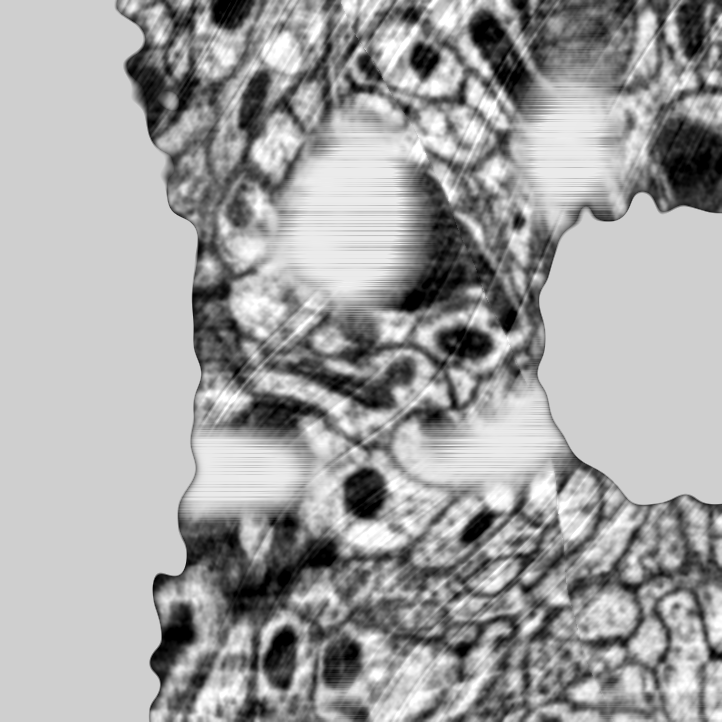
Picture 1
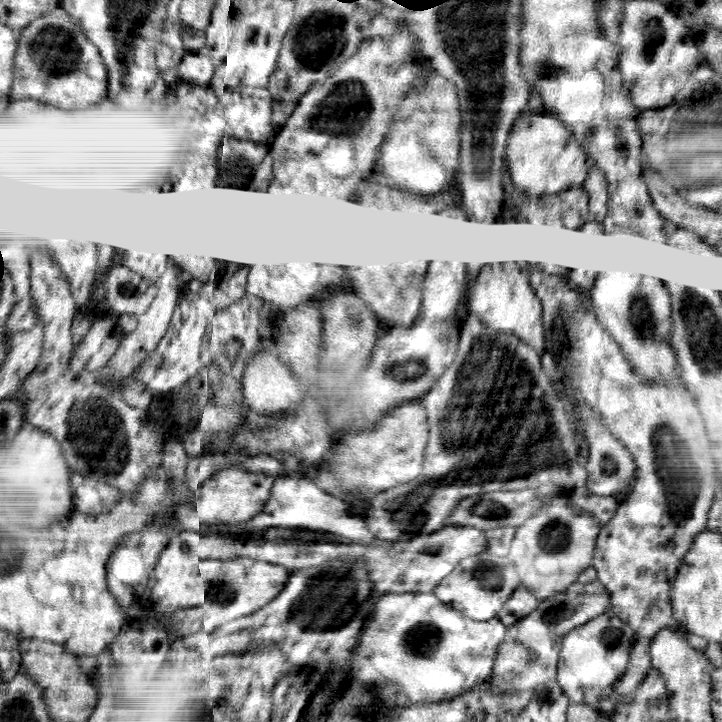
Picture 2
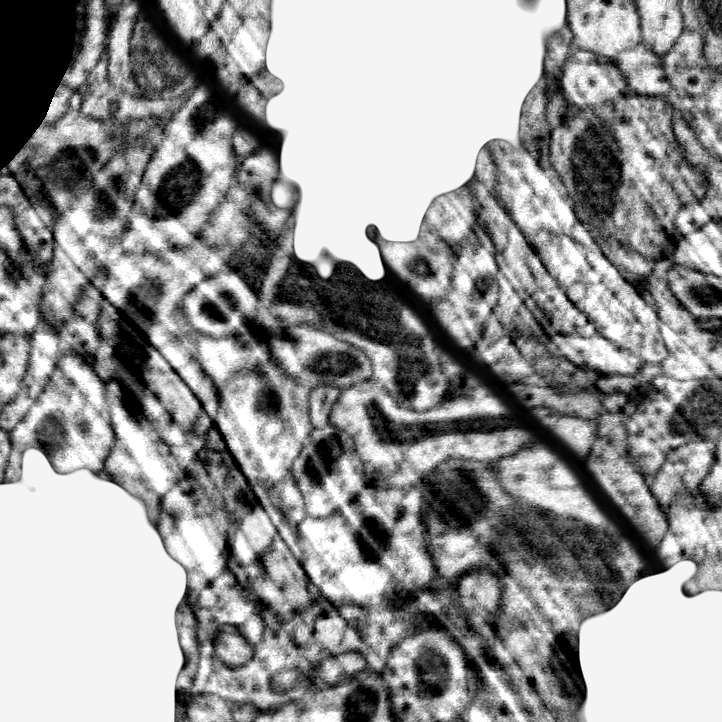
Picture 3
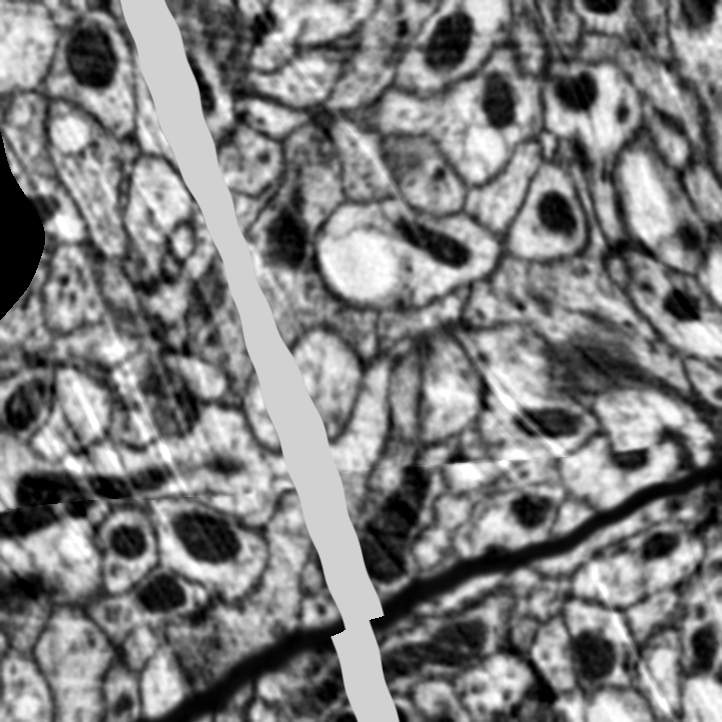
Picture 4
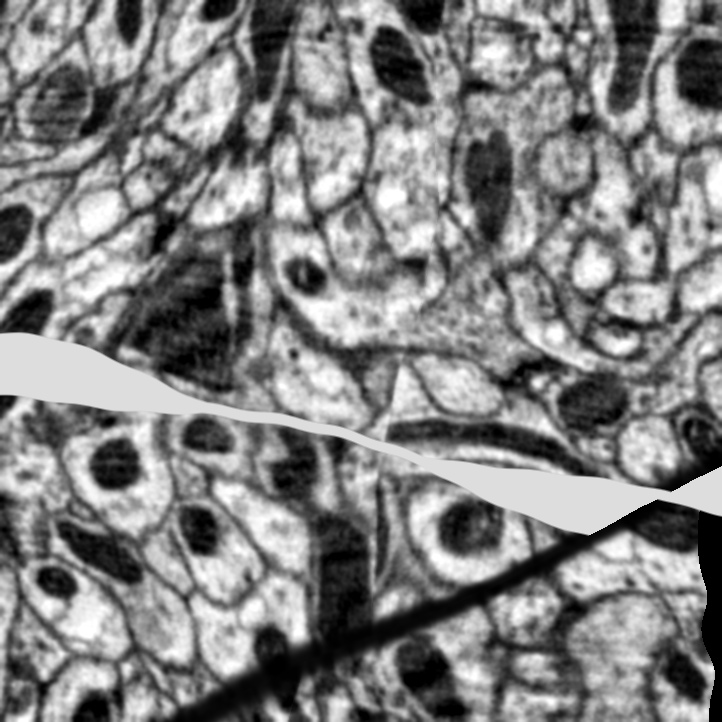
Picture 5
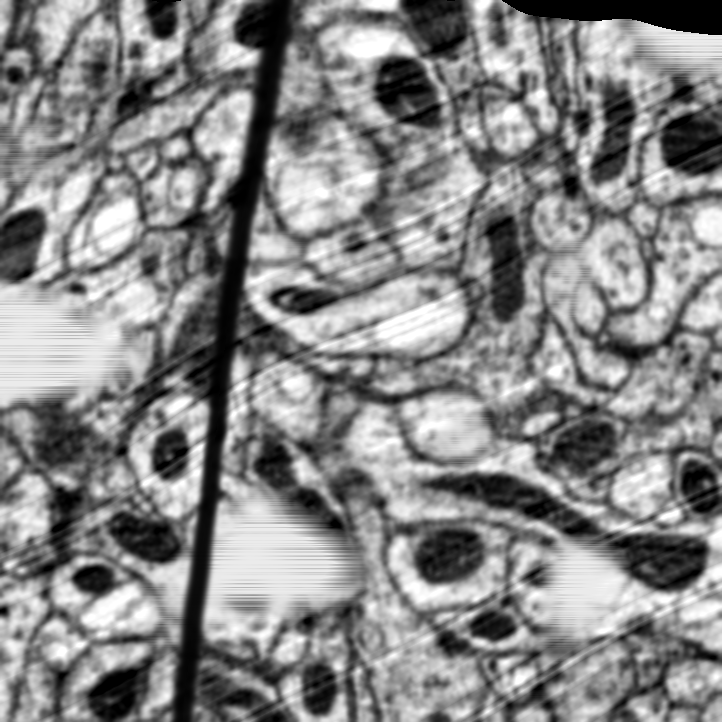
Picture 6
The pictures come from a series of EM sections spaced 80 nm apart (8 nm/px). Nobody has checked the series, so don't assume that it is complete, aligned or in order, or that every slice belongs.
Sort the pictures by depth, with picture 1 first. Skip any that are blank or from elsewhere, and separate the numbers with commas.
1, 3, 2, 5, 6, 4

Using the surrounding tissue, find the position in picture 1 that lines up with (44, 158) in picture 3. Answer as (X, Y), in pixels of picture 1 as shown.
(709, 140)

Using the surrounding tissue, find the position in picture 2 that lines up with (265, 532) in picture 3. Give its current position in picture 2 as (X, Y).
(531, 639)

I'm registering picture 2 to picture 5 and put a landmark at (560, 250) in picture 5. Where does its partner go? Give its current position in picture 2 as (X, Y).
(171, 264)

